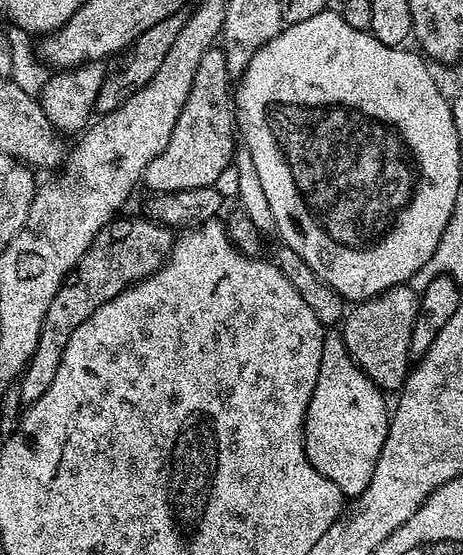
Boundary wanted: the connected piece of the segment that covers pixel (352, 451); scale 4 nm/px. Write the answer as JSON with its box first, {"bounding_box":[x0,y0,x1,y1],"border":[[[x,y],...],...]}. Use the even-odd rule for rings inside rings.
{"bounding_box":[304,335,390,498],"border":[[[325,335],[320,367],[304,423],[304,449],[318,474],[330,478],[345,498],[358,498],[370,486],[376,459],[388,437],[390,404],[350,358],[343,335]]]}

